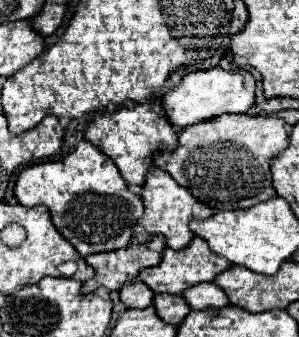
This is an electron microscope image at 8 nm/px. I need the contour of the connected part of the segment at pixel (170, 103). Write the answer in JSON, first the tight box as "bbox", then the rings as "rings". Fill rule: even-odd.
{"bbox":[162,67,254,127],"rings":[[[220,67],[206,69],[206,71],[190,71],[182,77],[182,81],[162,97],[162,107],[166,111],[166,117],[176,127],[188,127],[198,121],[208,121],[220,113],[246,113],[254,105],[254,77],[248,71],[224,71]]]}

